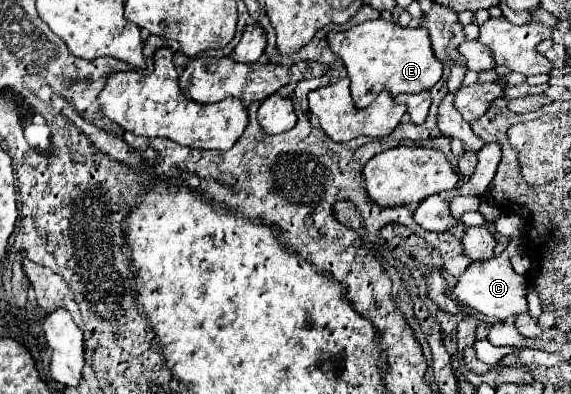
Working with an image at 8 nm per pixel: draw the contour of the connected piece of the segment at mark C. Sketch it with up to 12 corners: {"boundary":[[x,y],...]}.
{"boundary":[[503,256],[471,262],[453,296],[487,318],[527,312],[525,276]]}

